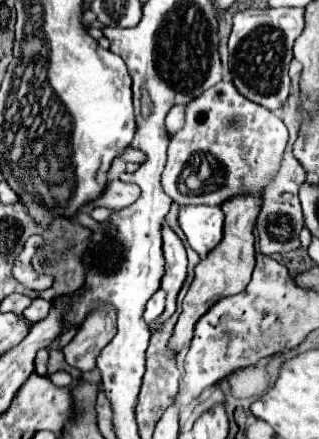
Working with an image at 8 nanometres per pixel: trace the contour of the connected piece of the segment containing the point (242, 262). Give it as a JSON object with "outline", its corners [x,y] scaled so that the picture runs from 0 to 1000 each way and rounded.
{"outline":[[[743,446],[724,451],[712,465],[699,465],[699,483],[705,483],[705,524],[699,524],[699,547],[693,556],[661,569],[649,579],[649,588],[636,588],[618,606],[611,606],[611,638],[586,665],[586,674],[574,679],[567,692],[567,715],[561,729],[549,738],[542,765],[530,770],[530,797],[555,811],[574,793],[592,788],[599,770],[605,770],[605,747],[618,738],[618,729],[693,679],[705,674],[730,674],[749,670],[787,638],[787,620],[799,610],[799,542],[793,542],[793,519],[799,519],[799,501],[812,487],[812,469],[806,469],[812,451],[781,451],[781,446]]]}

